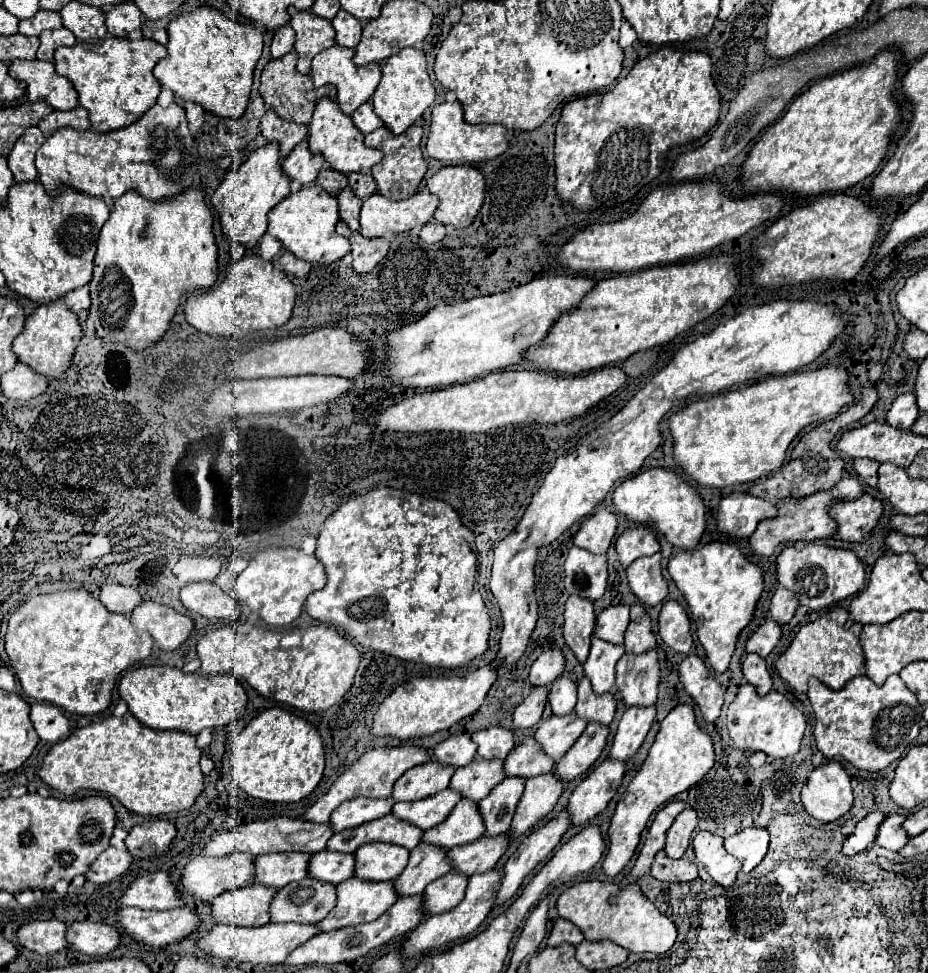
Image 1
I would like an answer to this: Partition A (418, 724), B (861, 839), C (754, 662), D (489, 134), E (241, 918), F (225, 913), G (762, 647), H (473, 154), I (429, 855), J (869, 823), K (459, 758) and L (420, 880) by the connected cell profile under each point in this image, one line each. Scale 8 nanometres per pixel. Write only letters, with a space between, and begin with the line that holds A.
A
B J
C
D H
E F
G
I L
K

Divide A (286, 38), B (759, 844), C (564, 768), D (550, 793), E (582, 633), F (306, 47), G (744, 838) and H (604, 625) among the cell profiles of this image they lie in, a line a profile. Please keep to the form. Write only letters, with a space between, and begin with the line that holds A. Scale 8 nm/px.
A
B G
C
D
E
F
H

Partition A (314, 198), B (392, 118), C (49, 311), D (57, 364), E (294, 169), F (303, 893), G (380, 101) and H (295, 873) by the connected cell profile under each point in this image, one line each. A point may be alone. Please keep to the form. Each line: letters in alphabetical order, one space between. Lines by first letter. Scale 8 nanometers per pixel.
A
B G
C D
E
F
H

